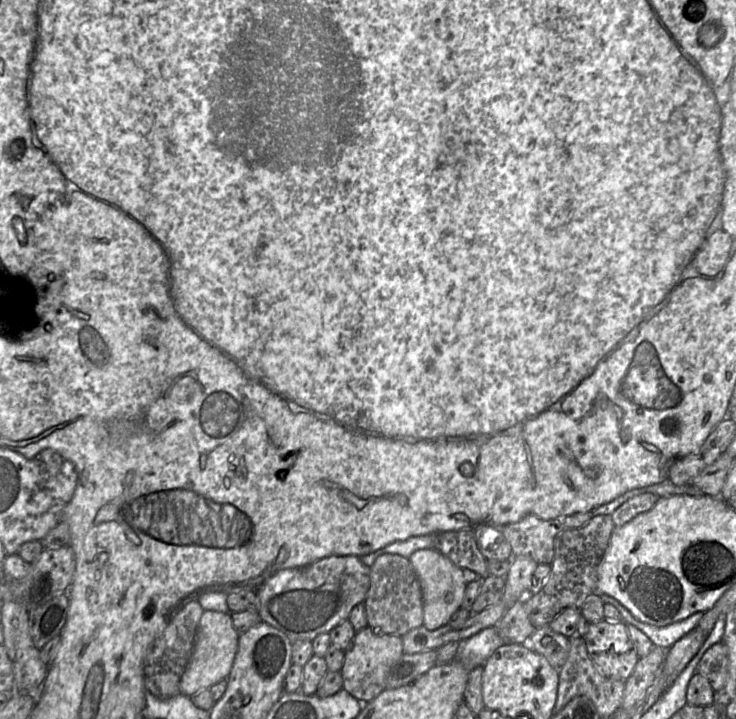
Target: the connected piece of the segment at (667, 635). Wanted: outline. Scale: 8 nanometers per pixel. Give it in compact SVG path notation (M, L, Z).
M599 593L599 596L604 603L613 605L620 612L625 622L637 627L649 637L655 646L658 646L665 651L676 641L695 629L699 620L704 615L704 612L696 612L681 621L666 626L655 626L636 619L629 610L615 598L604 593Z

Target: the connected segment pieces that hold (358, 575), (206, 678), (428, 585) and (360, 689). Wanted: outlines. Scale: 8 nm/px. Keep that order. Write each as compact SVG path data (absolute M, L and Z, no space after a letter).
M330 556L311 564L278 571L255 588L262 622L283 632L291 642L312 641L348 619L352 608L364 602L370 568L358 556Z
M205 610L199 621L190 660L180 680L180 694L191 697L224 679L227 680L237 652L239 636L229 612Z
M436 549L415 551L409 561L421 584L423 596L423 626L428 630L438 629L449 623L451 616L461 608L467 582L463 569Z
M369 627L356 632L351 646L345 651L340 671L342 689L362 703L368 703L384 691L390 669L404 654L401 637L382 634Z

